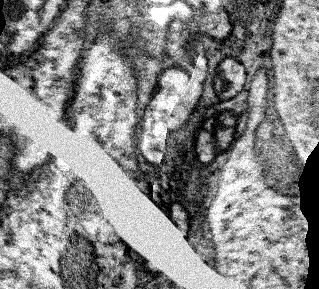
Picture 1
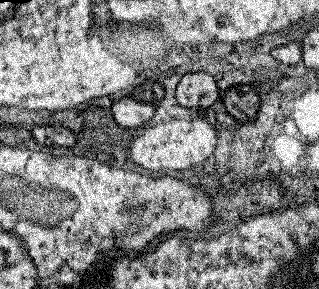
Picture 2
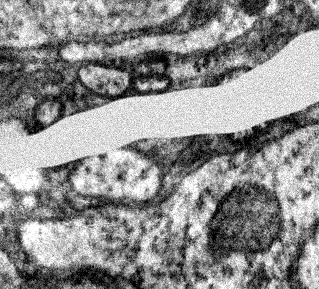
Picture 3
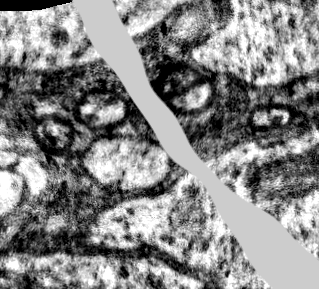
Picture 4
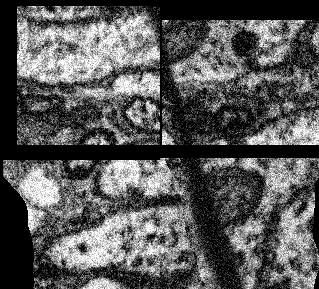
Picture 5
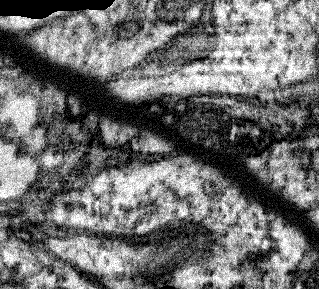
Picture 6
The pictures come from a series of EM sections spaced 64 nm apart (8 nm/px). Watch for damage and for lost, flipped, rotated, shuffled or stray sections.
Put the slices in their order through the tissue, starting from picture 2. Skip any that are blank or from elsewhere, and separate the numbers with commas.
2, 4, 1, 6, 5, 3

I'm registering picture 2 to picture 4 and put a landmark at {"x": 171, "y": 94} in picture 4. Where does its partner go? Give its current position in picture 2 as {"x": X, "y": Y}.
{"x": 156, "y": 102}

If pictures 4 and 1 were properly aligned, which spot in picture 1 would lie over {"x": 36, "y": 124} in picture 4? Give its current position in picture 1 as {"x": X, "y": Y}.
{"x": 231, "y": 18}

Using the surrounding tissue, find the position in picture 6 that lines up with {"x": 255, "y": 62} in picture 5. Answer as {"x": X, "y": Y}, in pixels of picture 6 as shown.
{"x": 265, "y": 72}

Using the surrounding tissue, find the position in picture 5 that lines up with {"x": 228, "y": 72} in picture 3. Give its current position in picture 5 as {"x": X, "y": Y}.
{"x": 222, "y": 103}

